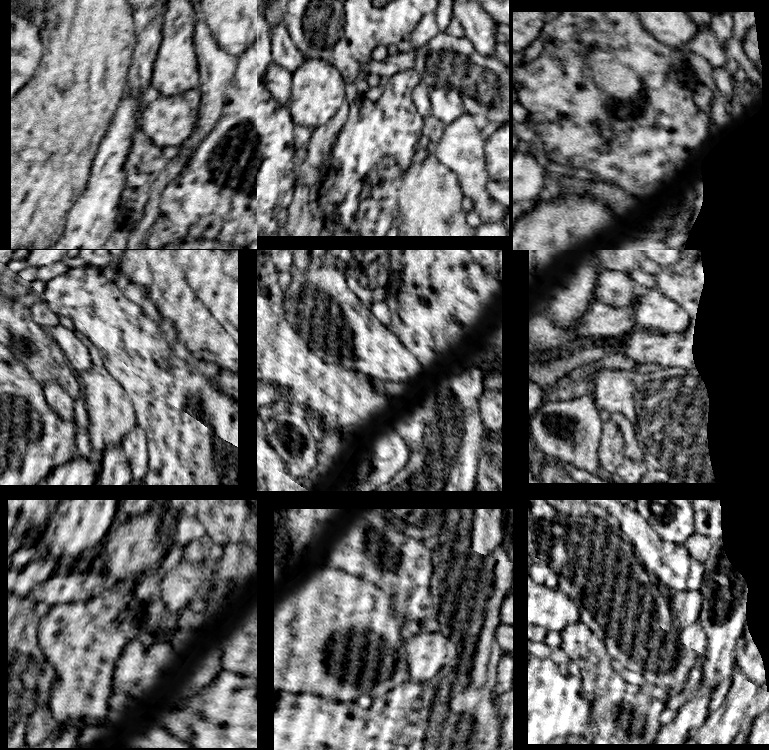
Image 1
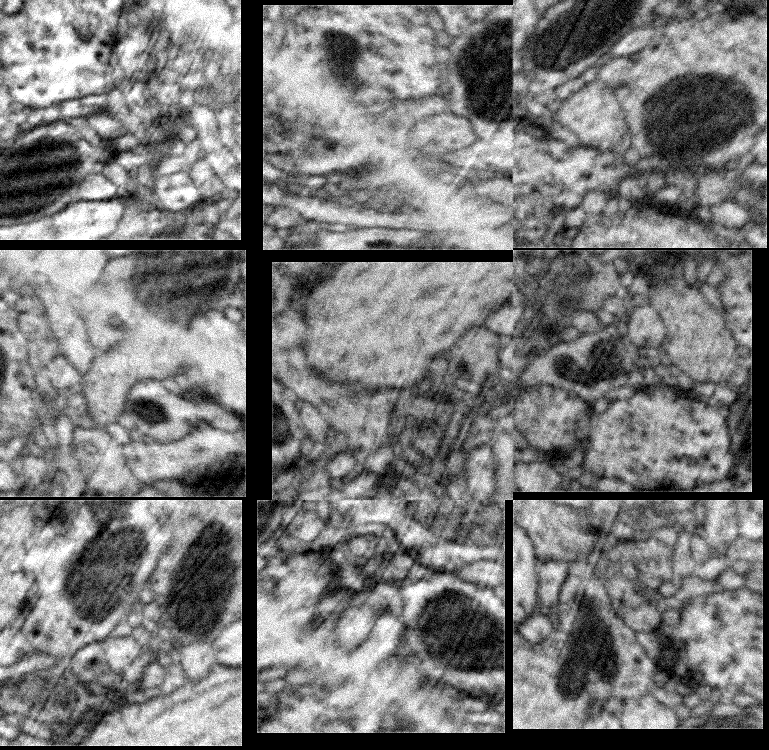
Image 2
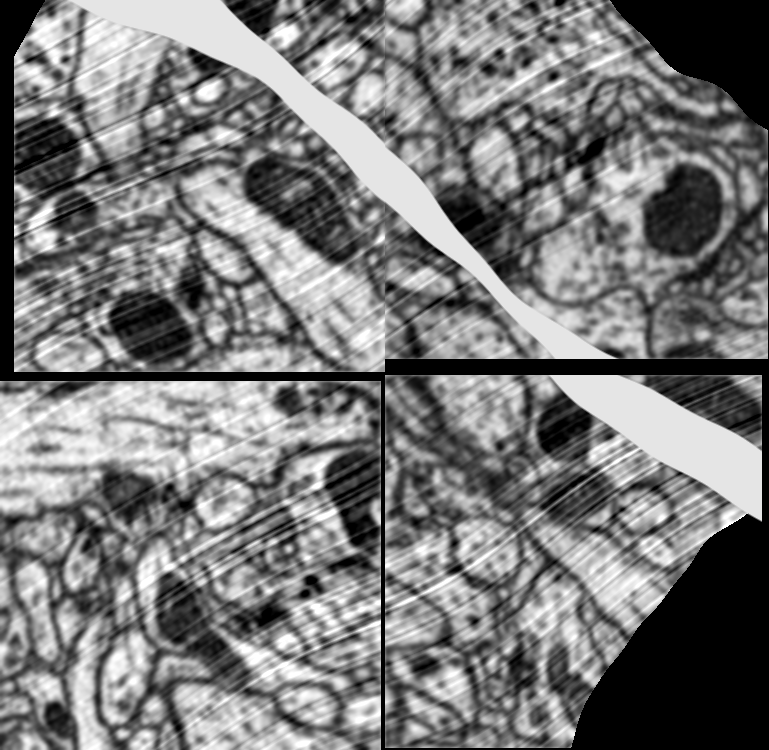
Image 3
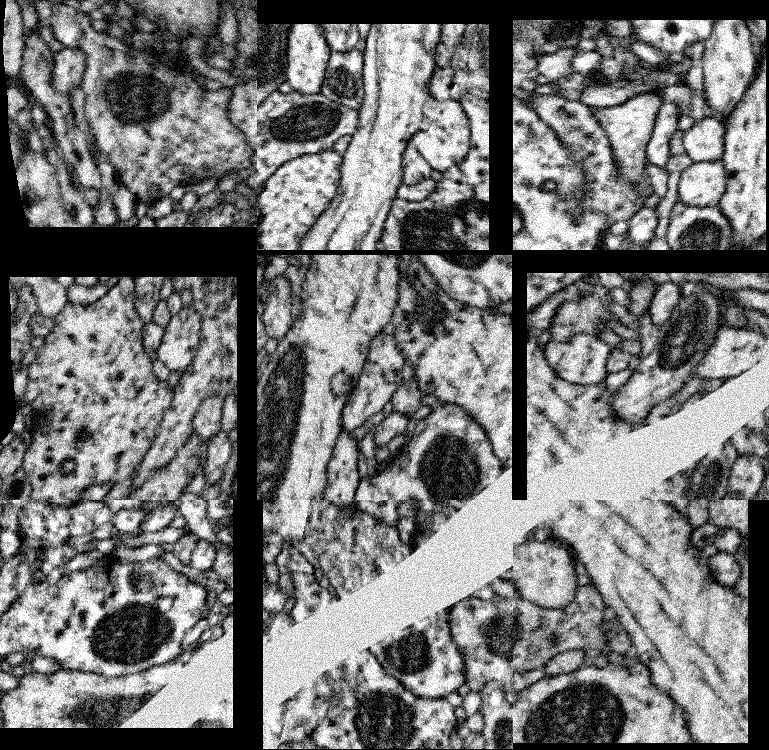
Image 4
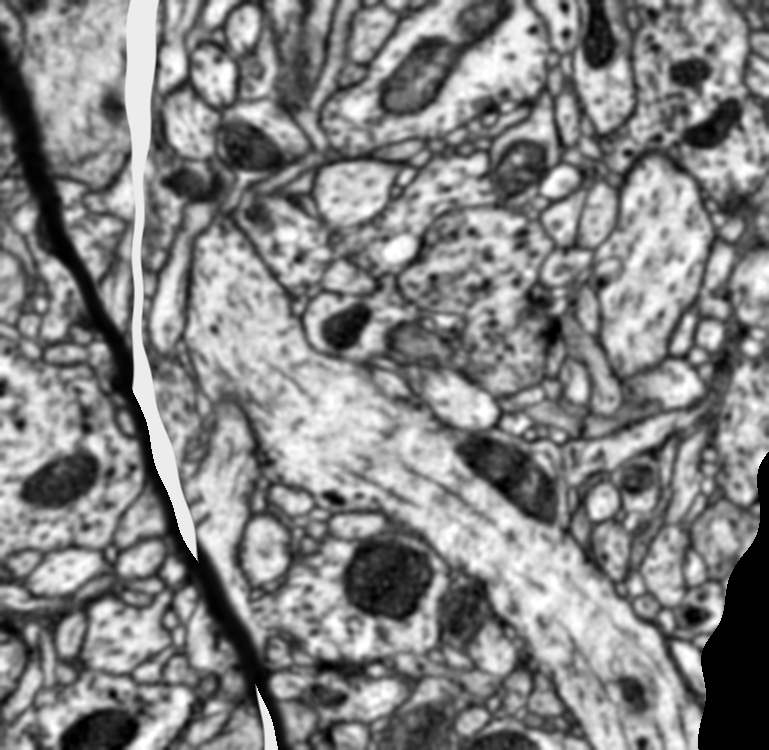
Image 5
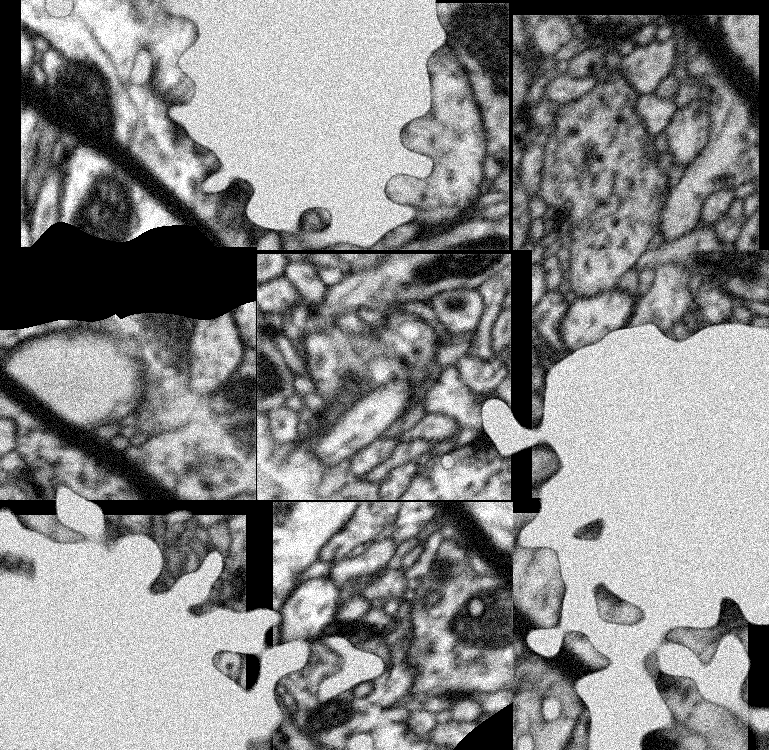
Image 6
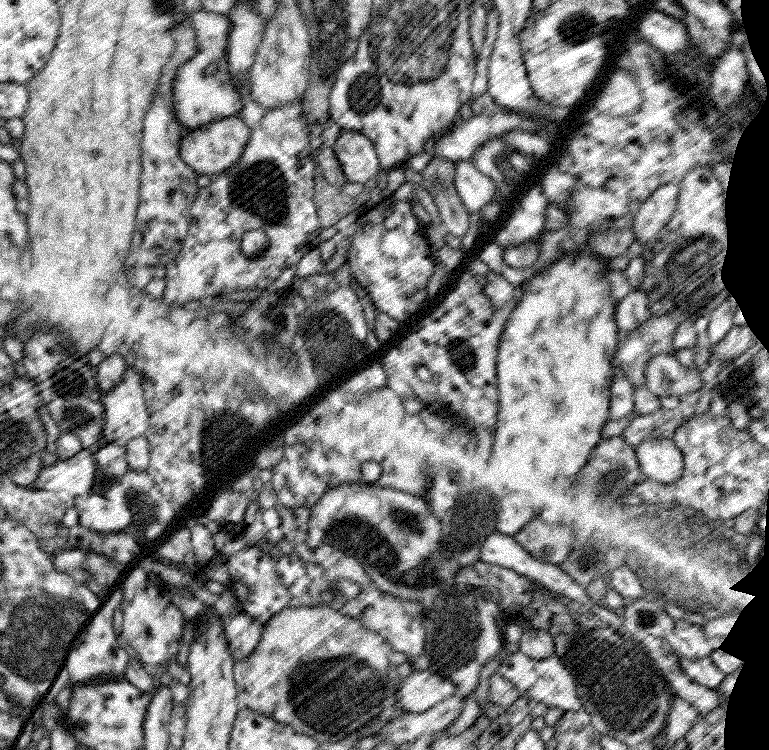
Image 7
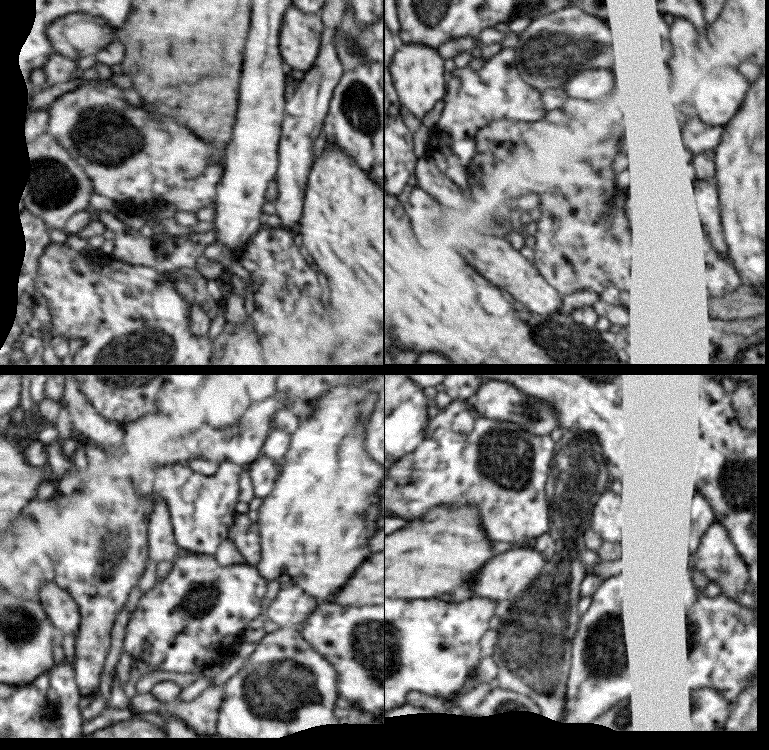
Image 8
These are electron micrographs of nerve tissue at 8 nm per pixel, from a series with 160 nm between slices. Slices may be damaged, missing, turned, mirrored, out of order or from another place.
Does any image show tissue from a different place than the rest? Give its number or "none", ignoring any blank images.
2

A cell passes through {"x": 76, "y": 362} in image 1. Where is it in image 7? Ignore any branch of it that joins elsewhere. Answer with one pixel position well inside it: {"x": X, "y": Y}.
{"x": 111, "y": 369}

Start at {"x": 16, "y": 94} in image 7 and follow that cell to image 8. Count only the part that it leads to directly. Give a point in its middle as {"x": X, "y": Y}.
{"x": 77, "y": 36}

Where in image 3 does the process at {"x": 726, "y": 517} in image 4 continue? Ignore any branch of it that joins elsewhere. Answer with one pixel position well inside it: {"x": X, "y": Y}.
{"x": 32, "y": 583}

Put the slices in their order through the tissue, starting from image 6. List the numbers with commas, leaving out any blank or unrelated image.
6, 4, 3, 5, 8, 1, 7

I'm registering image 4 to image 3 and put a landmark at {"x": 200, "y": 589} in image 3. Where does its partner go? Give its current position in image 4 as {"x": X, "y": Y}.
{"x": 659, "y": 321}

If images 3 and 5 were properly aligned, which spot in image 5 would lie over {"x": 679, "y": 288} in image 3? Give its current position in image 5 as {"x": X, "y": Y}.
{"x": 56, "y": 170}

